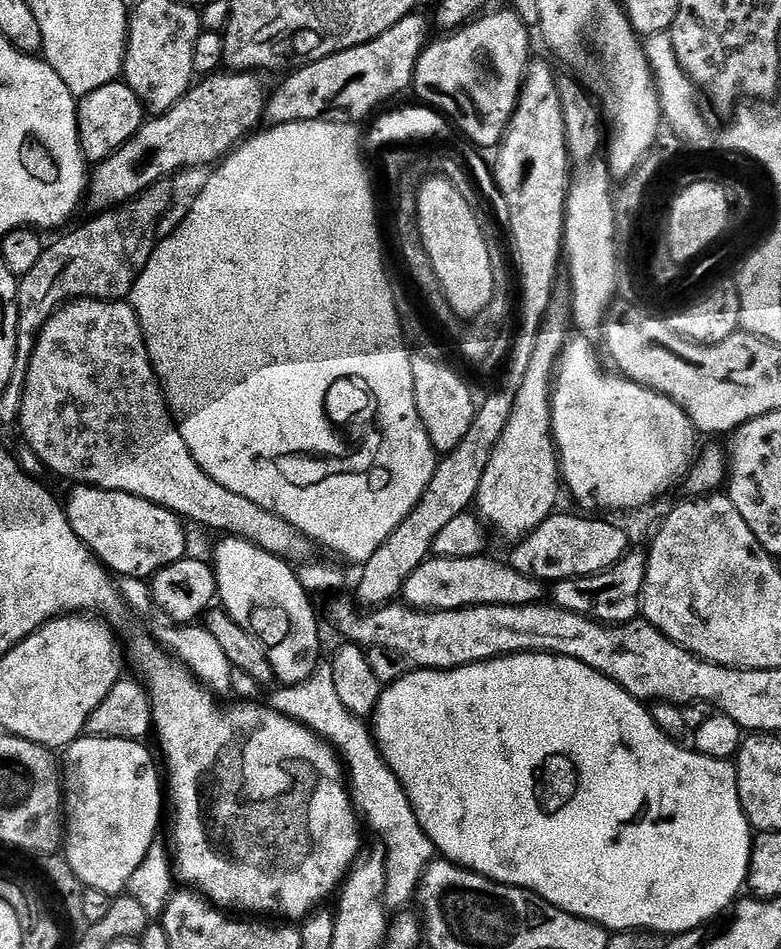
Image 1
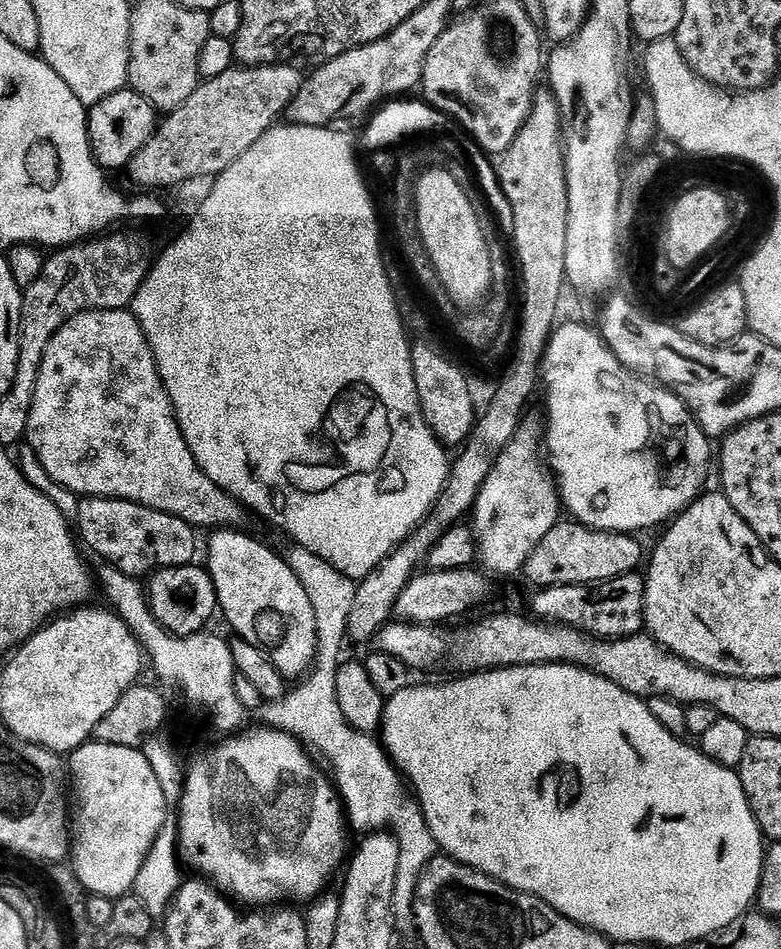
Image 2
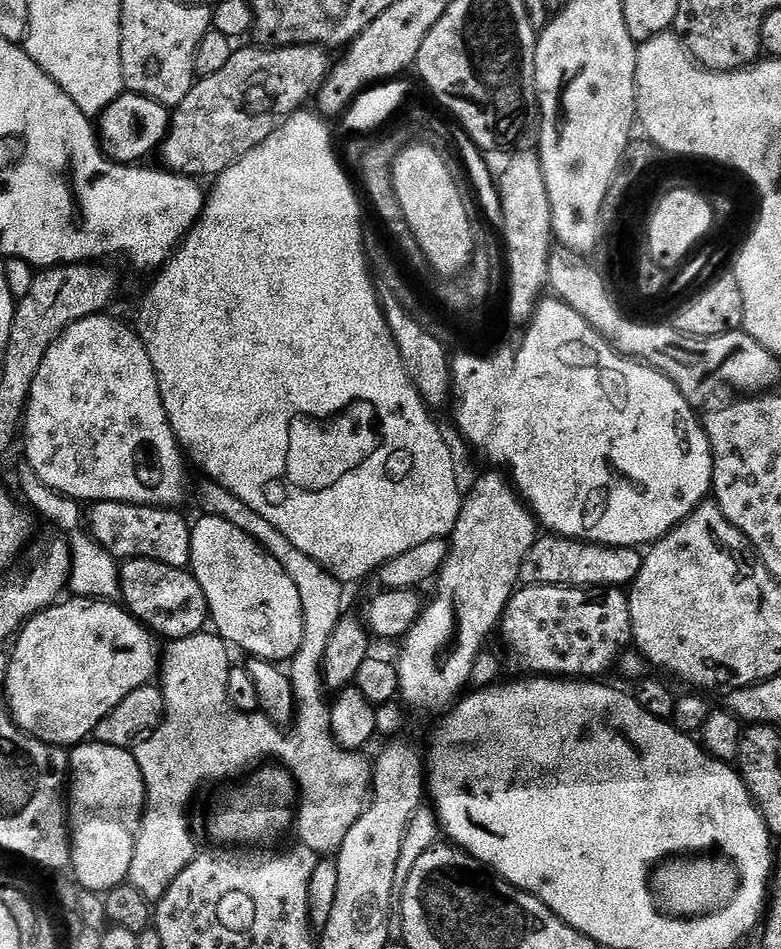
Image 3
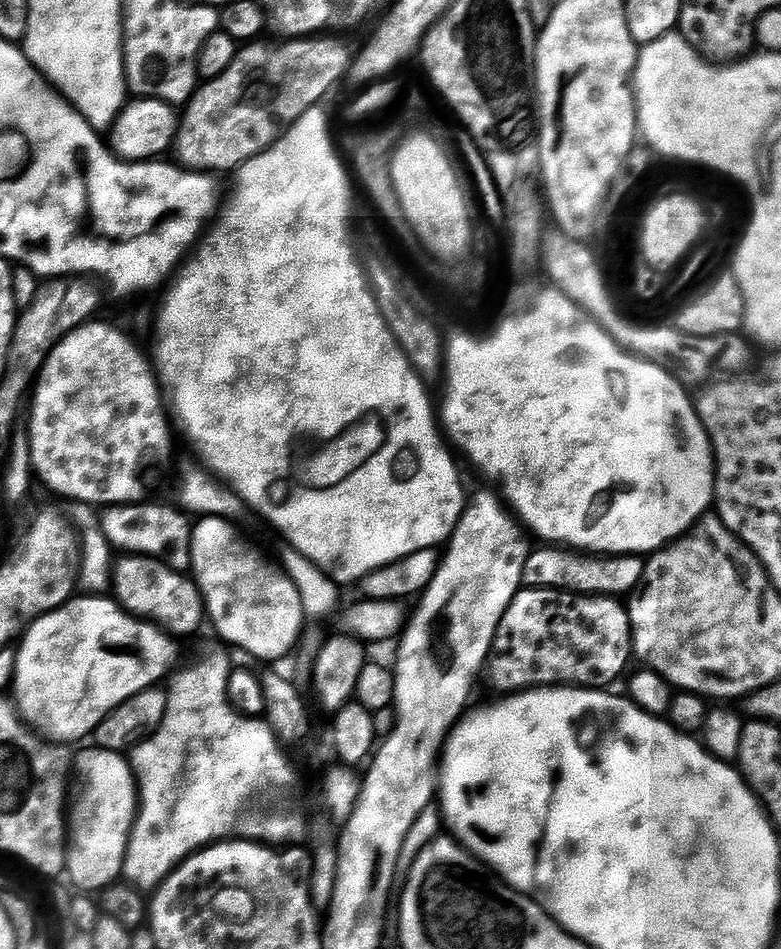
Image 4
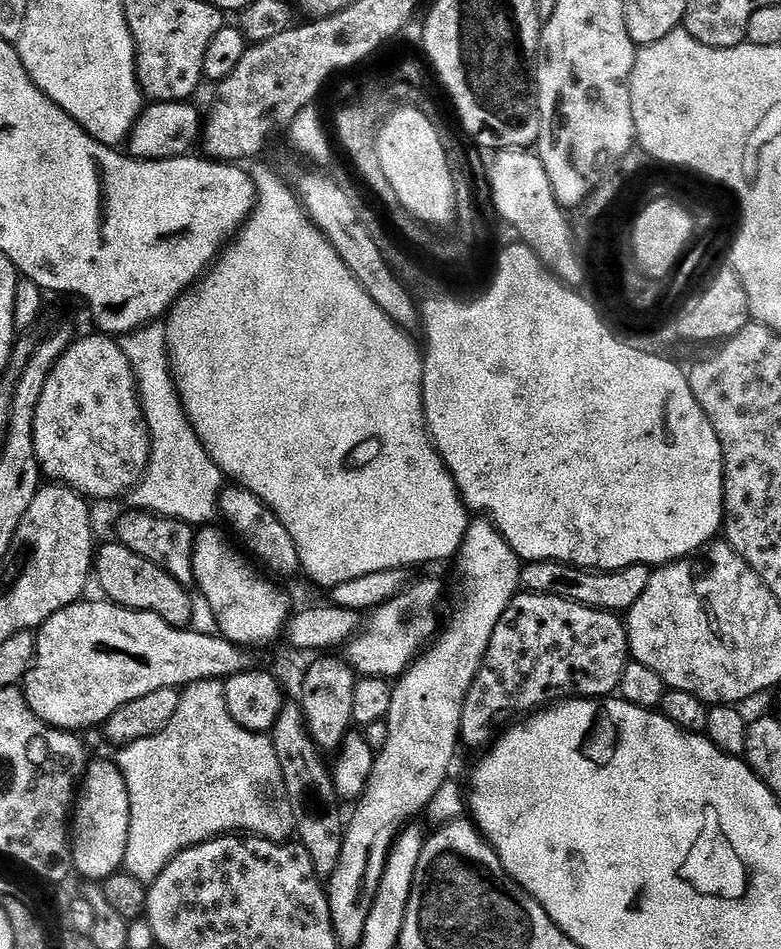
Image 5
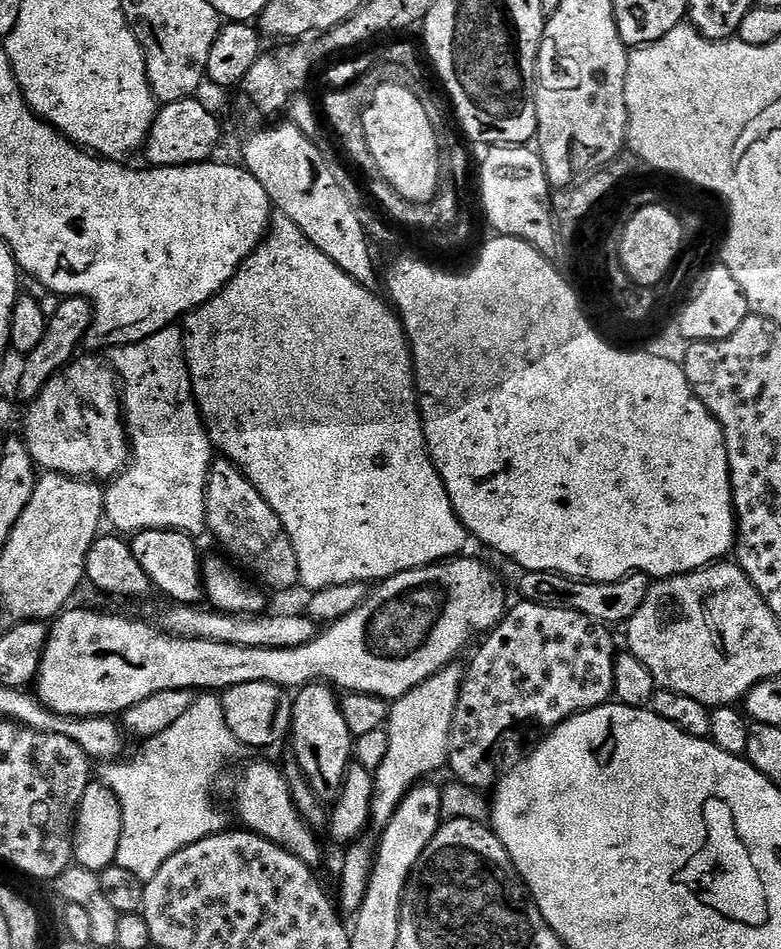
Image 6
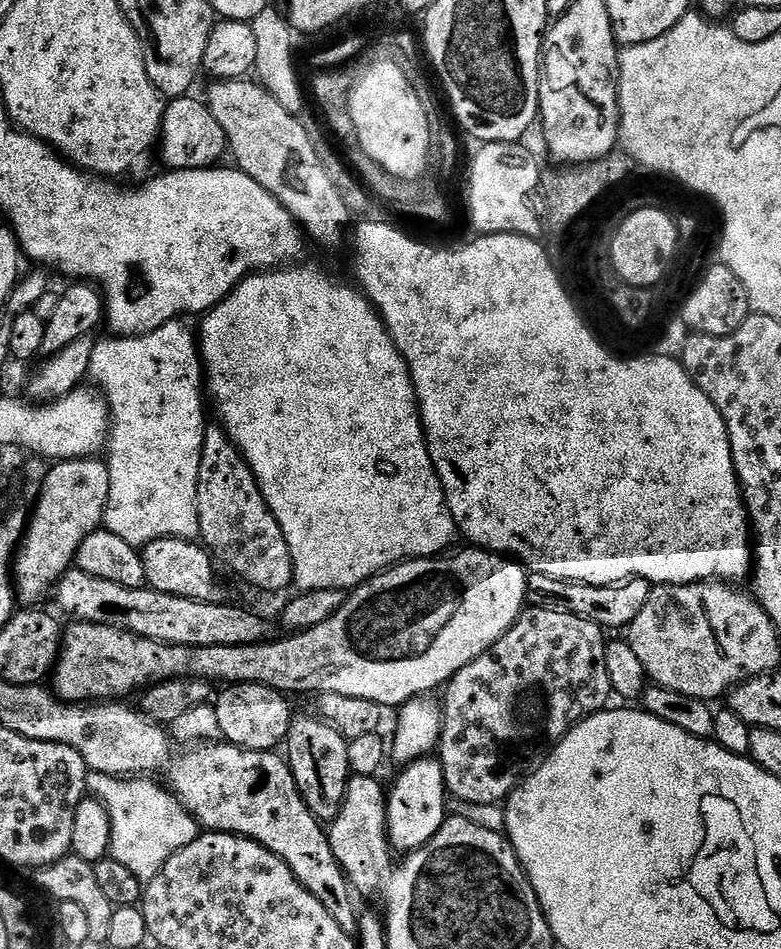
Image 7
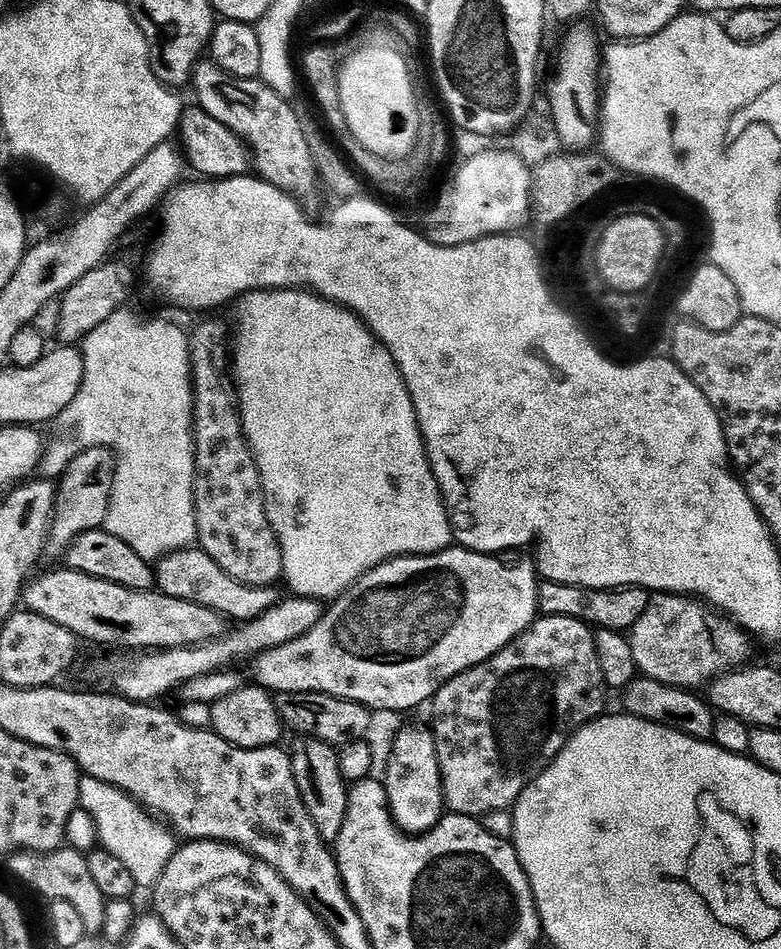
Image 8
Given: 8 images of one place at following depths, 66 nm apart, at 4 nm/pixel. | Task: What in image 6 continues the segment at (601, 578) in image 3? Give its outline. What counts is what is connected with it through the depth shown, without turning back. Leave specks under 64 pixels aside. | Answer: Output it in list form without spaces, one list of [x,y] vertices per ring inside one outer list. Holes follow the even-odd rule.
[[[524,572],[520,580],[520,596],[526,600],[538,600],[549,604],[559,604],[561,608],[578,610],[590,618],[600,621],[601,624],[609,626],[623,625],[631,620],[634,614],[646,602],[646,594],[652,589],[653,581],[645,572],[634,572],[631,576],[624,576],[621,580],[614,582],[598,582],[597,580],[576,580],[573,576],[563,576],[557,572]]]

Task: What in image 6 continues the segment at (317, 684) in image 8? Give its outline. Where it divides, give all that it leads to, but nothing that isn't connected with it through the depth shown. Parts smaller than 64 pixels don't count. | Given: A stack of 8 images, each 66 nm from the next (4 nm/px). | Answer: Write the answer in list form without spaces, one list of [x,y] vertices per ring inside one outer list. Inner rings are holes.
[[[449,558],[439,564],[427,564],[424,568],[415,568],[399,572],[389,578],[381,580],[369,591],[368,597],[363,600],[358,607],[350,610],[341,620],[335,620],[329,623],[323,630],[317,631],[316,637],[304,646],[297,648],[259,648],[258,646],[230,646],[226,642],[212,642],[210,640],[191,640],[185,636],[170,636],[159,627],[151,628],[148,624],[143,624],[140,620],[131,620],[128,616],[111,616],[108,612],[95,612],[92,608],[69,607],[60,613],[51,621],[48,629],[48,641],[46,650],[40,663],[40,672],[36,675],[34,681],[35,695],[39,696],[41,702],[48,707],[51,712],[56,712],[60,716],[107,716],[115,717],[117,714],[124,713],[134,702],[142,702],[142,698],[150,698],[150,694],[158,694],[162,690],[178,690],[186,688],[189,690],[225,690],[230,687],[240,686],[248,682],[268,682],[277,684],[278,687],[285,690],[299,690],[305,684],[312,684],[316,681],[324,681],[345,692],[366,692],[371,696],[381,696],[383,700],[395,702],[400,700],[410,690],[414,690],[422,682],[426,682],[431,676],[447,668],[449,664],[457,659],[456,655],[467,646],[472,640],[475,632],[487,634],[500,623],[500,619],[506,611],[504,604],[504,588],[500,585],[500,580],[483,564],[480,560],[464,560],[465,558]]]

